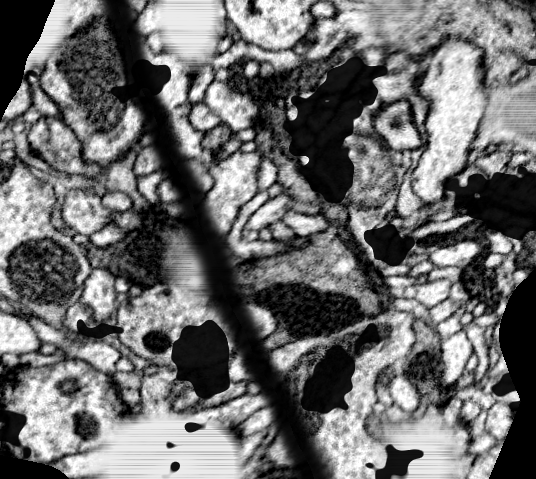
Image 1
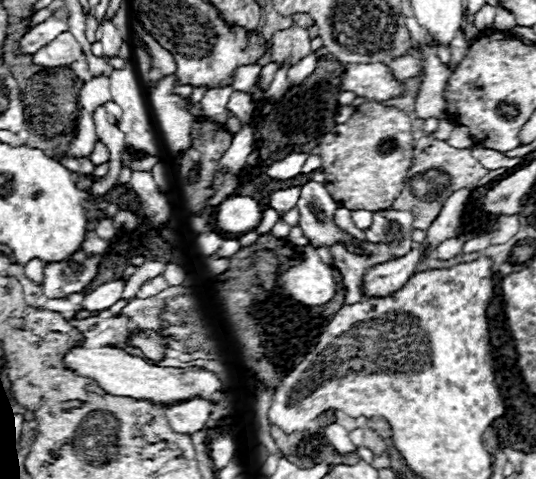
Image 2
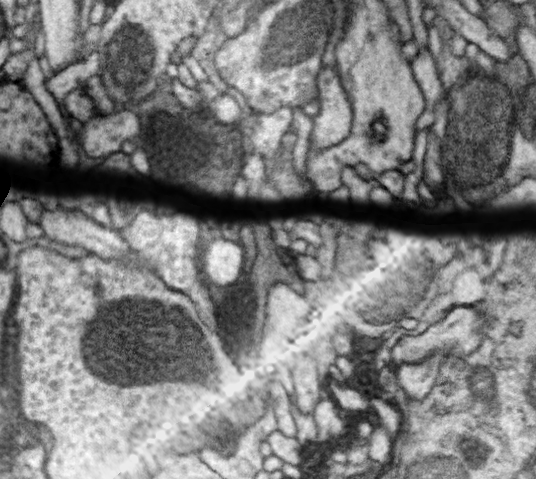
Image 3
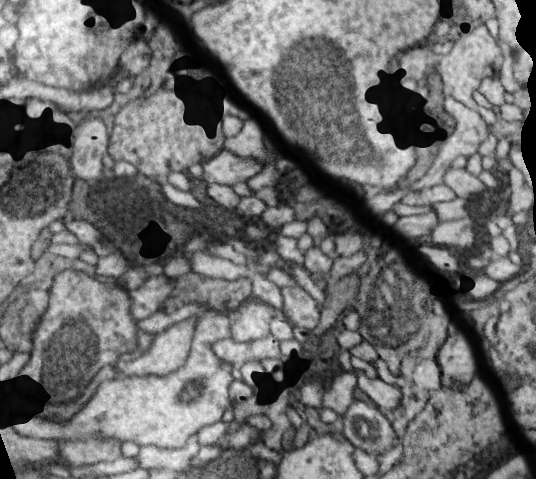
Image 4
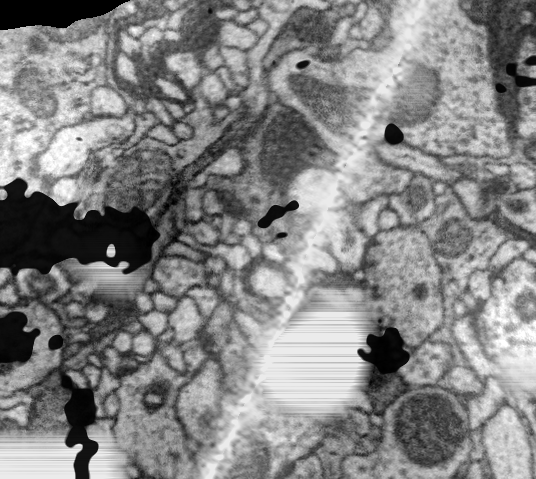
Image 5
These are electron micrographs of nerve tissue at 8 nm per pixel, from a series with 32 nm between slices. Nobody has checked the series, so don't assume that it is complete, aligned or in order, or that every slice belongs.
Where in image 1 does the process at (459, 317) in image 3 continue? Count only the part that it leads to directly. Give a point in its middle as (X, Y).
(457, 114)

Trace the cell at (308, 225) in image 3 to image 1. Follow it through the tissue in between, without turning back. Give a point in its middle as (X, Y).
(274, 209)

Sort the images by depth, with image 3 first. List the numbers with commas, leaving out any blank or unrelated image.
3, 4, 5, 2, 1

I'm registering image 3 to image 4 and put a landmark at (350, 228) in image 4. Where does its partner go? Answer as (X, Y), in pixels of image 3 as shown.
(295, 269)

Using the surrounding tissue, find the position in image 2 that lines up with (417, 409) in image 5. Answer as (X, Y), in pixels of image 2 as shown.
(357, 41)

